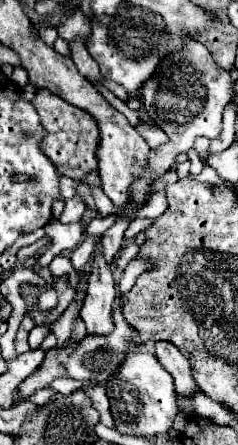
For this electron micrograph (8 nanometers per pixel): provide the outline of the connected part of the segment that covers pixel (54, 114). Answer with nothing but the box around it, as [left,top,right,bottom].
[33,90,99,180]

